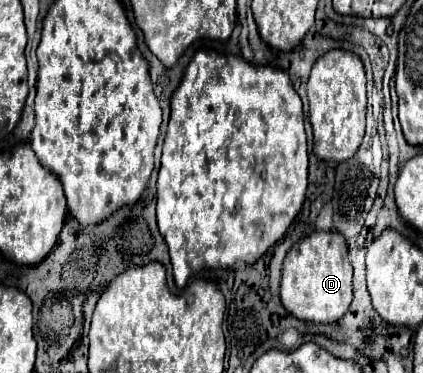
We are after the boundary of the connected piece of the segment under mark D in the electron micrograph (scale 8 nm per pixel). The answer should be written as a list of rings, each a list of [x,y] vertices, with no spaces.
[[[314,231],[288,251],[282,267],[280,299],[302,321],[334,323],[344,317],[352,303],[352,265],[346,239],[338,231]]]

